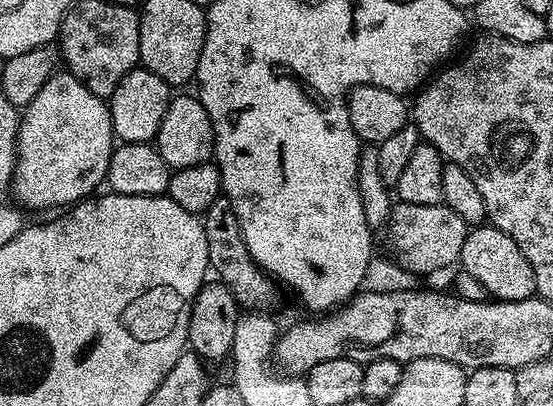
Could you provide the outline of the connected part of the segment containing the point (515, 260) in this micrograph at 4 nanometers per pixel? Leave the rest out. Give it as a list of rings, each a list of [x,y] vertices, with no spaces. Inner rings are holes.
[[[480,224],[468,229],[465,244],[461,244],[461,256],[458,265],[480,286],[488,290],[492,299],[500,302],[516,302],[525,300],[535,294],[535,277],[533,268],[529,268],[529,260],[517,248],[517,244],[505,232],[496,226]]]

